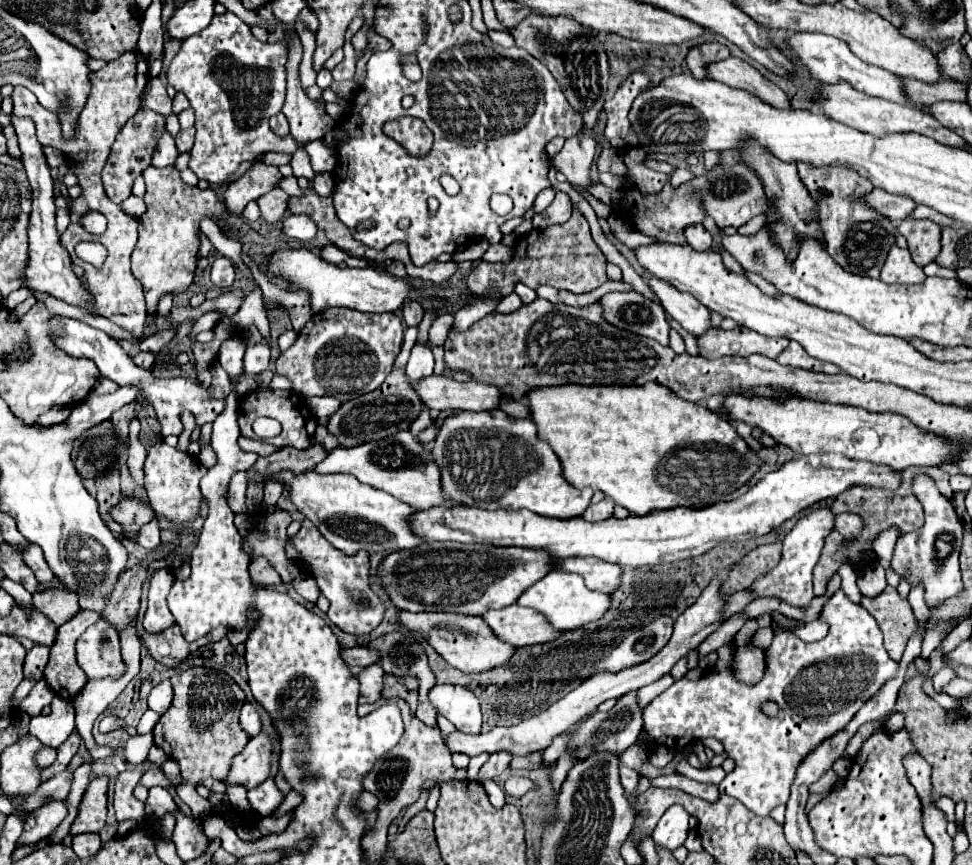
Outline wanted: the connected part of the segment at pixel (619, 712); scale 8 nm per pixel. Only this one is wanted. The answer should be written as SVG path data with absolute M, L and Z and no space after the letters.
M630 691L622 697L616 699L616 705L608 713L596 711L586 723L582 723L572 739L568 741L568 747L580 749L578 751L578 761L584 759L584 755L590 755L592 751L624 751L624 747L630 747L642 731L642 707L638 703L638 691Z

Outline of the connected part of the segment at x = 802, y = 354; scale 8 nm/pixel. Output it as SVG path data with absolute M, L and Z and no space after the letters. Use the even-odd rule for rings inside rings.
M790 341L788 349L782 351L776 361L780 365L792 365L792 367L800 367L800 369L808 369L808 371L822 371L822 373L840 373L840 369L836 365L830 365L830 363L822 363L822 361L816 361L812 359L804 347L800 347L800 343L796 341Z

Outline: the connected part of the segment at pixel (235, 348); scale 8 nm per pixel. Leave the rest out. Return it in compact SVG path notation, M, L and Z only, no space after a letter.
M238 335L228 337L228 339L220 345L218 361L222 363L222 367L226 369L226 373L230 375L232 381L244 371L244 369L242 369L242 355L244 355L244 349L246 349L246 343L244 343L244 339L238 337Z

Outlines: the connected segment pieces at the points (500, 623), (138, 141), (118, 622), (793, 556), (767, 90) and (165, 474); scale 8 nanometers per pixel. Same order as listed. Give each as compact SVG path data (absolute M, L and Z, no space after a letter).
M508 605L502 609L490 609L482 615L482 619L498 639L518 647L546 643L560 635L560 631L552 629L550 623L530 607Z
M138 109L136 115L132 119L128 119L128 123L116 135L112 153L110 153L108 161L106 161L104 171L102 171L102 183L104 183L106 195L114 203L122 203L124 199L128 199L132 195L134 179L152 163L152 155L154 155L156 145L158 145L158 139L156 139L158 129L166 131L164 115L160 115L156 111L150 111L150 109Z
M136 563L120 575L116 591L106 599L106 609L102 617L108 619L118 631L122 631L130 621L136 619L140 607L140 589L148 577L148 567Z
M814 507L804 517L800 517L798 523L794 525L794 529L784 537L784 551L782 551L780 563L770 573L766 573L754 581L754 597L774 595L774 597L784 599L790 605L806 607L814 597L812 569L820 557L820 551L824 547L824 539L828 537L828 533L834 527L834 519L836 519L836 515L832 513L830 507Z
M728 57L716 63L710 63L706 67L708 77L720 79L722 83L730 83L736 89L746 89L752 91L754 95L760 95L766 103L772 103L774 107L790 107L788 95L768 81L764 75L760 75L758 69L754 69L750 63L738 59L738 57Z
M158 441L146 457L144 463L144 487L154 511L166 517L174 525L186 525L200 517L200 505L204 495L200 491L200 479L208 473L208 469L190 453L180 451L176 447Z

